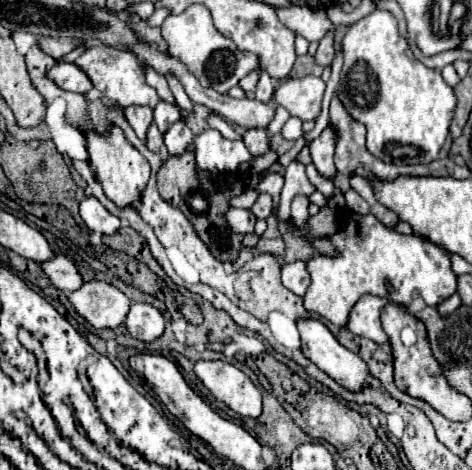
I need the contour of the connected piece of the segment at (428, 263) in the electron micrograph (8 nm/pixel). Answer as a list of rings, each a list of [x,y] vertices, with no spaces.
[[[344,208],[338,214],[336,232],[326,238],[332,242],[336,254],[322,256],[316,252],[306,262],[312,282],[304,294],[304,306],[336,326],[346,324],[352,306],[364,294],[374,294],[406,306],[412,300],[412,292],[418,290],[428,306],[438,306],[456,292],[450,256],[442,248],[416,234],[398,234],[372,214],[356,214]]]

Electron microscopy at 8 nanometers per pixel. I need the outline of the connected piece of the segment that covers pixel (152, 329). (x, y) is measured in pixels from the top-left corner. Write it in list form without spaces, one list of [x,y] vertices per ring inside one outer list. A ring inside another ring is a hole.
[[[132,304],[124,324],[128,332],[142,342],[158,340],[166,328],[166,320],[162,312],[150,304]]]

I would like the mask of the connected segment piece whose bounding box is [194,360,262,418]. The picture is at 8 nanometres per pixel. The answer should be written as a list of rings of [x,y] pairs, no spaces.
[[[200,360],[194,364],[194,374],[214,394],[240,416],[258,418],[262,412],[262,394],[252,380],[236,366],[222,360]]]

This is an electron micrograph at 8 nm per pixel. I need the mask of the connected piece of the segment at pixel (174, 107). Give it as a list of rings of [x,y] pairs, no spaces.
[[[160,100],[156,104],[156,108],[154,108],[154,122],[156,122],[156,126],[158,126],[160,132],[166,132],[180,118],[182,118],[182,114],[180,114],[180,106],[178,104]]]

